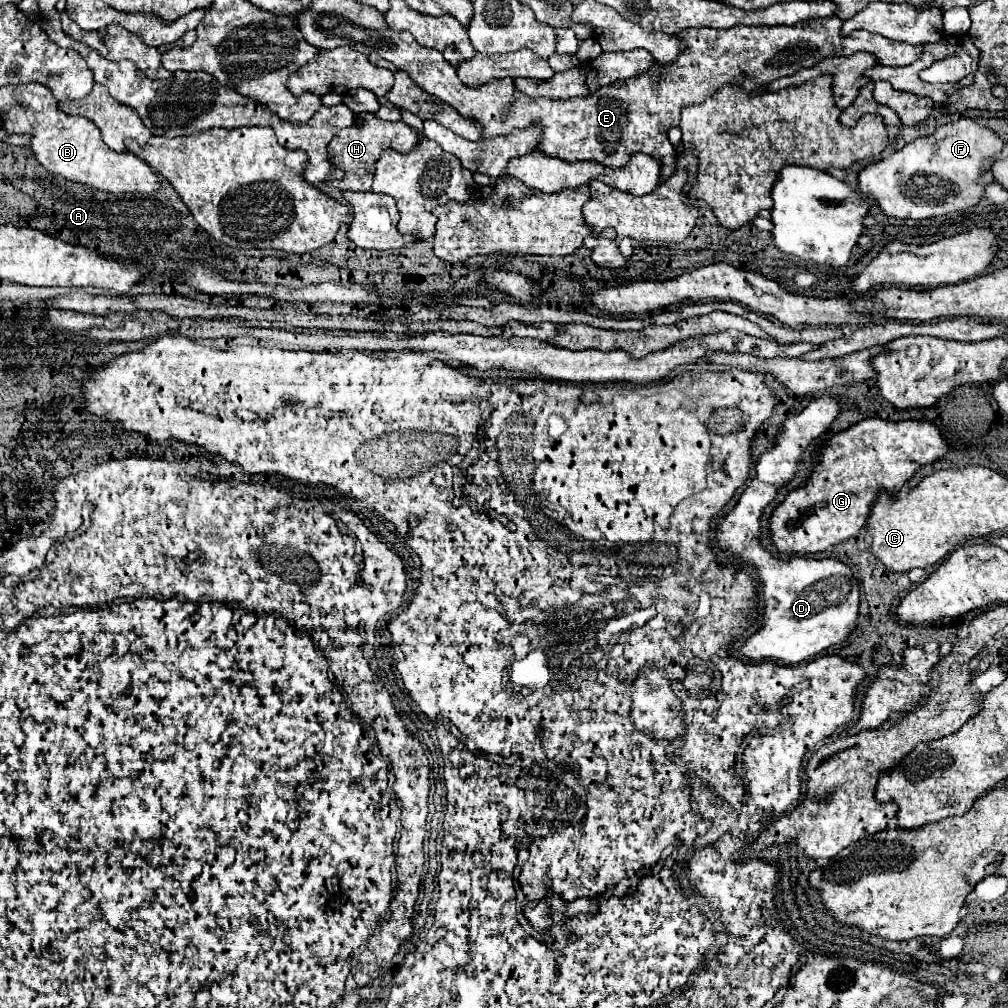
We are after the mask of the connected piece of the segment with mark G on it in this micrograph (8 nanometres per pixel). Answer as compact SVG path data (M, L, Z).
M864 419L836 433L820 451L820 463L812 479L792 491L772 513L772 541L782 553L810 555L856 535L880 491L896 495L922 465L940 461L950 443L932 421L884 421Z

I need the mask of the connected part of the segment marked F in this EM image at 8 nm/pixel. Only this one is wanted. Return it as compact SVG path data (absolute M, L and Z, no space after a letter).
M958 119L940 127L934 135L920 137L890 157L868 165L860 171L860 191L874 201L888 217L896 219L930 219L956 213L980 203L988 181L980 181L984 163L994 159L1004 141L972 119Z

